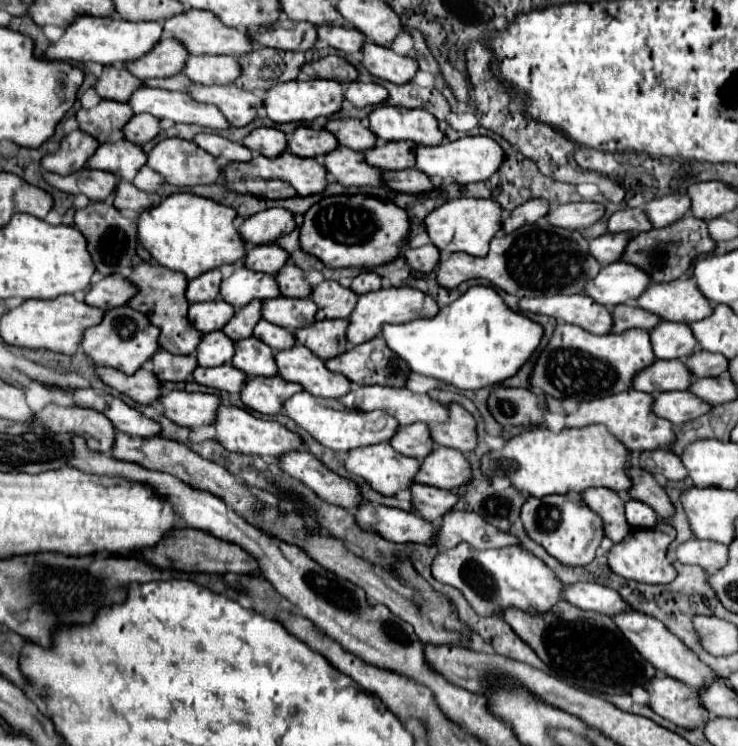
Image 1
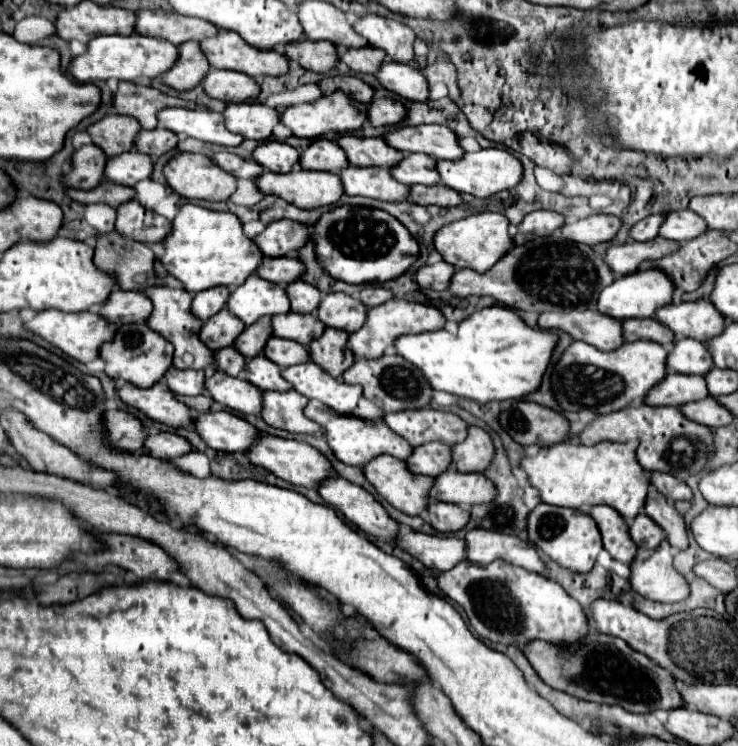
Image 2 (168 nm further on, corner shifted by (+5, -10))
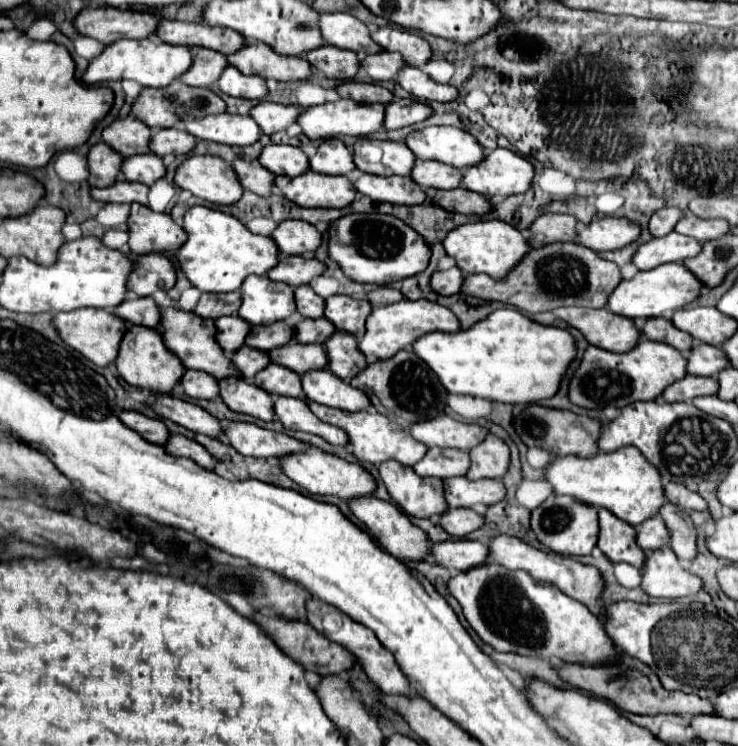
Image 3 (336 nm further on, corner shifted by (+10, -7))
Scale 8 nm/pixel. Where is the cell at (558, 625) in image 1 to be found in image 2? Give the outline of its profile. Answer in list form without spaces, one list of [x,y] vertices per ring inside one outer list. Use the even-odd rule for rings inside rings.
[[[590,630],[588,636],[576,644],[550,644],[546,640],[534,640],[522,646],[522,652],[548,686],[588,702],[618,704],[632,712],[650,712],[656,708],[670,710],[684,704],[674,686],[674,678],[666,670],[646,658],[646,654],[632,650],[624,640],[610,634]]]

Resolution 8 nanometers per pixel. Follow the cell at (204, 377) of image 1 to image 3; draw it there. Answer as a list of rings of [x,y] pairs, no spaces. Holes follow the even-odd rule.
[[[229,377],[229,379],[221,379],[219,381],[221,387],[221,399],[225,401],[225,405],[237,413],[245,413],[245,415],[253,415],[261,421],[273,421],[273,397],[255,387],[249,385],[247,381],[241,381],[237,377]]]

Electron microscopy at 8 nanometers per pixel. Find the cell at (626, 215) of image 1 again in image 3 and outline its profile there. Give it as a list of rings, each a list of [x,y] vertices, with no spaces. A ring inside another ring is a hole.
[[[663,207],[663,209],[653,213],[653,217],[649,221],[649,231],[655,237],[665,237],[675,229],[677,221],[681,219],[681,215],[683,215],[683,211],[677,209],[677,207]]]

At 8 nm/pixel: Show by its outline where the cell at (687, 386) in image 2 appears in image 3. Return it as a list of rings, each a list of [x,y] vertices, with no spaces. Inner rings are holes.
[[[687,375],[681,381],[671,383],[663,391],[663,399],[669,403],[677,401],[693,401],[695,397],[701,395],[715,395],[717,393],[717,379],[715,377],[697,377],[697,375]]]

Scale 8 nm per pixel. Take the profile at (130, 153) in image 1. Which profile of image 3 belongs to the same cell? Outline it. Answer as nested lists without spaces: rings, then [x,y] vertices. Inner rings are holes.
[[[133,155],[123,161],[121,169],[127,181],[139,181],[145,185],[153,185],[161,177],[165,177],[165,165],[159,155]]]

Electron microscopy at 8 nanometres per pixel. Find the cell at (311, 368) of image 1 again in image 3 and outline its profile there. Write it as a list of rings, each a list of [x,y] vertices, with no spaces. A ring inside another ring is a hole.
[[[329,369],[309,371],[301,377],[307,397],[315,403],[337,407],[343,411],[363,411],[371,405],[369,397],[333,375]]]

